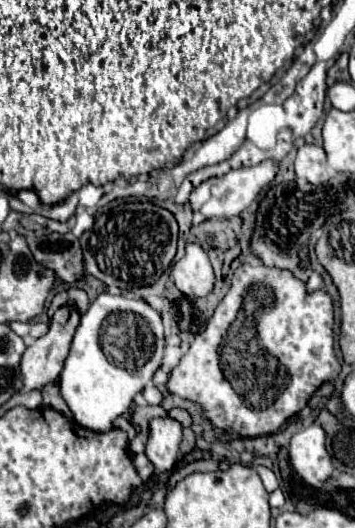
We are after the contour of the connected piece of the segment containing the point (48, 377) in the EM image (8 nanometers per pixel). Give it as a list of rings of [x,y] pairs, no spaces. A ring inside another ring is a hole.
[[[64,306],[64,308],[56,310],[56,314],[50,320],[48,334],[44,334],[42,338],[34,340],[26,348],[26,352],[22,354],[22,382],[24,382],[24,390],[42,388],[42,386],[54,382],[54,374],[56,374],[56,378],[60,376],[78,322],[80,322],[80,316],[78,316],[78,310],[74,306]]]

